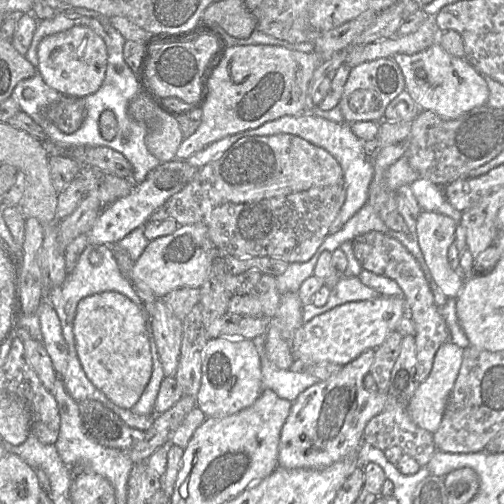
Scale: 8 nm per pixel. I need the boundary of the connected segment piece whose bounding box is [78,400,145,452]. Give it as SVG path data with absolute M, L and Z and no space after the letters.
M83 400L78 408L86 435L104 447L128 452L144 437L145 431L129 427L99 401Z

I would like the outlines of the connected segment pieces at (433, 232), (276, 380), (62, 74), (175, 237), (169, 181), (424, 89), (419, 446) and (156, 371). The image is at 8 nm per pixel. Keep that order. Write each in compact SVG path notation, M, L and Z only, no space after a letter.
M422 211L416 219L418 244L432 278L446 296L457 299L463 287L463 275L451 268L447 253L455 240L457 223L450 217Z
M265 335L256 336L252 341L260 357L263 389L271 389L280 398L294 402L304 390L319 381L307 371L281 370L273 364L265 354Z
M86 26L72 28L46 36L37 49L38 70L44 82L59 93L72 97L94 94L105 79L107 49L104 40Z
M202 223L180 225L172 234L150 241L141 256L134 262L132 284L150 290L157 298L181 288L199 288L207 278L211 266L211 249L215 247Z
M173 159L162 162L152 169L129 195L105 207L94 225L87 233L89 243L94 245L117 245L126 235L138 227L144 227L150 215L162 206L172 195L182 190L193 180L200 168L191 166L187 161Z
M434 43L415 54L397 54L392 58L402 70L405 90L420 110L432 111L443 119L456 119L472 109L486 105L489 89L484 76L465 58L457 58Z
M405 336L402 340L400 355L392 369L387 401L383 411L374 416L366 425L363 443L385 451L391 447L400 447L404 454L414 458L421 467L426 467L432 455L437 451L434 435L419 427L408 412L409 403L419 387L417 380L417 356L415 336Z
M147 321L146 328L148 331L150 351L152 355L152 373L150 380L141 397L136 402L136 404L131 408L131 411L137 415L149 415L154 413L155 400L159 392L161 382L164 379L164 371L162 364L159 360L159 355L157 352L152 326Z

